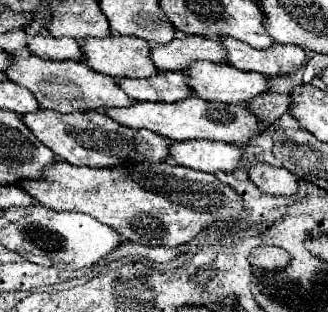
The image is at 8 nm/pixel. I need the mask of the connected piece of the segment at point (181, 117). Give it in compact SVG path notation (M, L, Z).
M188 96L174 104L136 102L126 108L104 108L104 114L126 128L146 128L146 130L152 130L158 136L164 136L174 142L206 138L206 140L218 140L218 142L244 146L254 136L260 134L256 128L258 120L244 104L224 104L224 102L214 102L214 100L202 100L198 96Z

